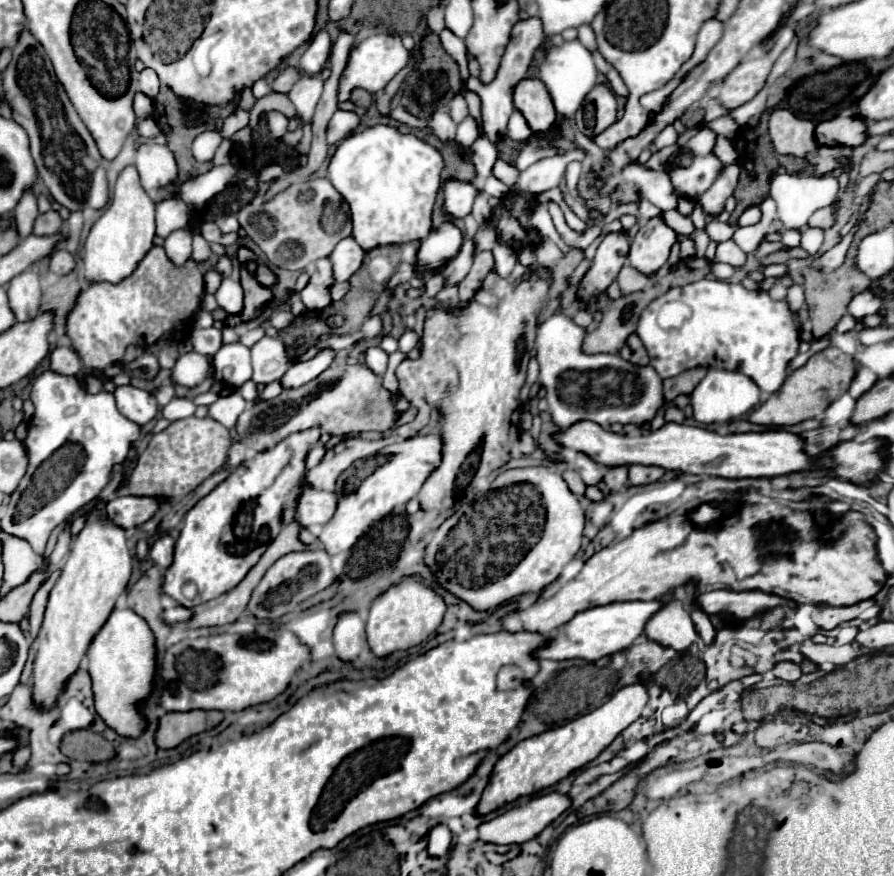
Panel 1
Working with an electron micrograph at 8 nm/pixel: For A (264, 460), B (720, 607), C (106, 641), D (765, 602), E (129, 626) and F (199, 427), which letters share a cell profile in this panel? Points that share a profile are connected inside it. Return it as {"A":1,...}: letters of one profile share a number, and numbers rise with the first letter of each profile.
{"A":1,"B":2,"C":3,"D":2,"E":3,"F":4}

